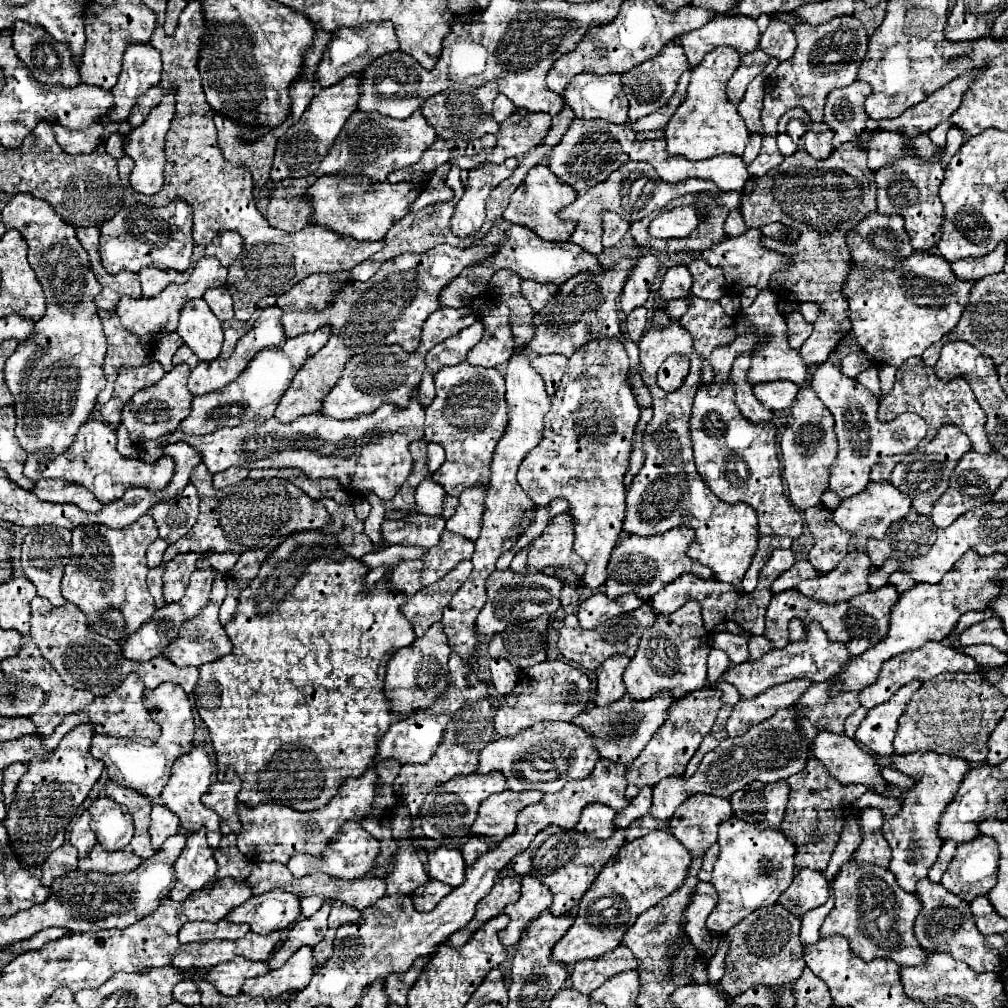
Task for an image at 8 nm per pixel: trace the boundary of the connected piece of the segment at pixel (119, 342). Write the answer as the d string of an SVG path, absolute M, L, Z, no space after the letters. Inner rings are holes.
M99 310L99 316L103 320L103 332L107 336L107 356L103 364L107 386L99 392L97 402L105 404L111 398L113 382L117 380L119 368L137 368L137 366L149 364L153 358L151 358L151 352L139 344L137 336L121 328L119 318L113 310L111 312Z

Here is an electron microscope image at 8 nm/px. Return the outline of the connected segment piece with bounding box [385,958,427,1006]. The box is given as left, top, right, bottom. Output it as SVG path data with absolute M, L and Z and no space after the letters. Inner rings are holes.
M417 958L407 972L403 972L403 974L389 974L387 976L385 992L387 992L391 1002L395 1002L399 1006L407 1006L407 992L415 984L415 980L417 980L419 972L423 970L425 962L427 962L427 958Z

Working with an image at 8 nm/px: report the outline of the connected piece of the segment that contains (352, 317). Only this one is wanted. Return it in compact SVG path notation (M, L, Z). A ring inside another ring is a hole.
M435 246L423 254L401 254L381 264L381 268L375 272L371 280L347 282L339 292L333 294L333 300L323 310L307 308L297 312L283 312L281 322L287 338L305 332L315 332L323 326L329 326L331 334L327 344L309 360L305 360L301 370L297 370L289 390L279 400L275 418L281 422L291 422L297 416L319 412L321 400L337 384L345 362L355 354L371 350L375 344L397 344L405 348L405 352L413 354L417 350L417 344L421 342L423 322L429 318L431 312L441 308L441 290L451 280L455 280L465 268L483 264L483 260L493 256L497 248L499 246Z

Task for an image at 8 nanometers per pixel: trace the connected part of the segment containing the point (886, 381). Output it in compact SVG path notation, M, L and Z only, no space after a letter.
M879 366L879 382L881 382L883 396L891 390L893 380L895 380L895 372L897 372L897 368L893 368L893 366Z

